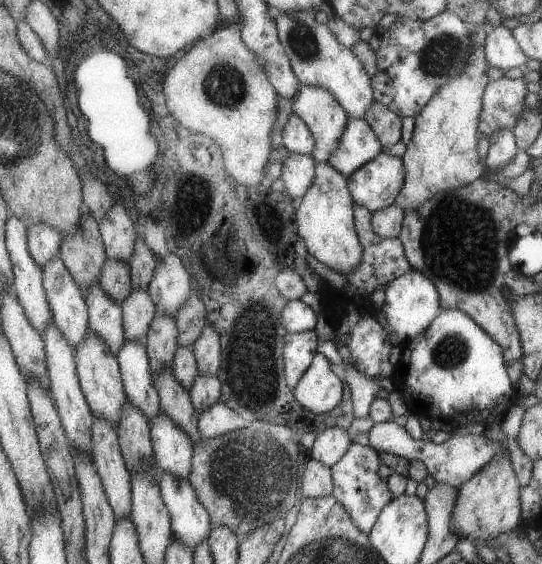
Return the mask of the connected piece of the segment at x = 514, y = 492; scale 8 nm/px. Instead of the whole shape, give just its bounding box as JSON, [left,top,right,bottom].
[451,453,522,544]

